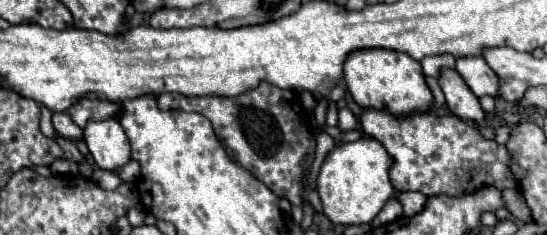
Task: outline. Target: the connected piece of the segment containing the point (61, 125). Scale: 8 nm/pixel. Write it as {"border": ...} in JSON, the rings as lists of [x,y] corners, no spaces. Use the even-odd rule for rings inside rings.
{"border":[[[54,113],[52,121],[54,121],[54,129],[56,129],[62,137],[66,137],[66,139],[70,139],[70,141],[74,141],[74,143],[76,143],[76,141],[82,141],[84,129],[78,127],[76,123],[72,123],[72,117],[70,117],[68,113]]]}

